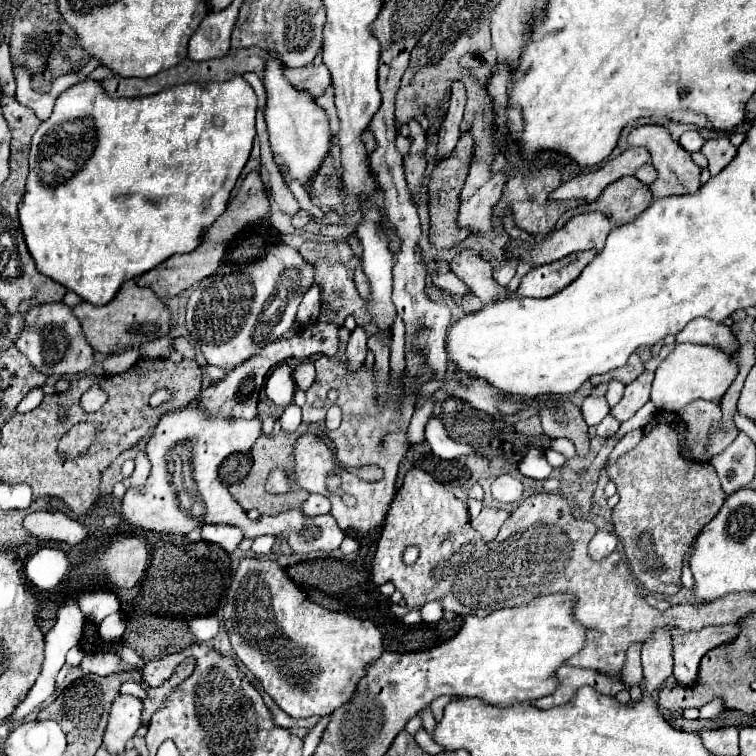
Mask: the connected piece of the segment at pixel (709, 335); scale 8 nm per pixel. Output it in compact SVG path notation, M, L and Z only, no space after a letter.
M696 318L696 322L690 322L680 334L676 334L676 342L706 344L724 352L734 352L738 346L736 334L728 326L708 318Z

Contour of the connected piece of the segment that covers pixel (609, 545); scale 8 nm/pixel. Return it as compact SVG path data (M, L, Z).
M598 530L596 536L594 536L592 542L590 542L588 554L590 554L590 558L600 560L600 558L608 556L610 552L614 552L616 546L618 546L618 538L616 538L612 532L608 532L608 530Z

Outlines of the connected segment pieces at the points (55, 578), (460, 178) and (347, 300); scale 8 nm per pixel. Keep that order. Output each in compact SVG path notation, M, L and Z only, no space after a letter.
M40 548L28 558L24 570L34 586L46 592L56 592L66 584L68 574L72 570L72 562L62 550Z
M464 132L454 152L448 158L442 158L430 176L430 184L428 184L428 200L430 200L428 208L430 208L430 226L432 226L430 242L438 248L450 248L454 244L460 244L466 236L470 236L470 230L458 224L458 208L460 208L460 192L462 192L462 186L472 162L472 154L474 154L472 134Z
M304 242L298 250L302 254L302 258L306 262L310 262L316 270L316 278L314 282L320 284L322 288L322 302L324 304L330 304L338 310L338 318L336 318L336 324L342 324L344 322L344 316L352 314L356 318L356 322L366 330L368 336L376 334L378 332L378 326L376 322L372 320L370 312L368 312L368 306L366 302L360 298L356 286L354 286L354 278L352 278L352 266L356 266L356 262L360 262L348 248L348 244L344 242Z

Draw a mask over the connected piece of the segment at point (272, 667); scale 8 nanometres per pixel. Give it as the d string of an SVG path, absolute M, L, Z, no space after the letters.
M244 558L238 564L236 576L226 592L222 622L236 656L262 682L266 694L276 702L276 706L292 718L326 716L346 704L360 678L366 674L366 666L376 662L384 652L382 634L370 620L360 620L346 612L332 612L310 602L284 574L284 568L266 558Z

